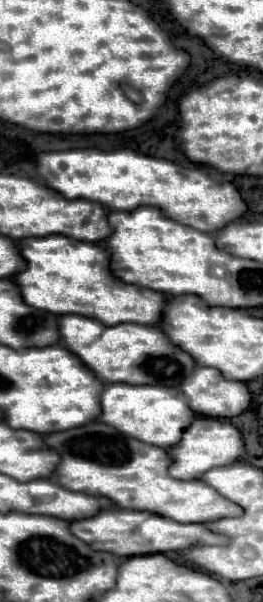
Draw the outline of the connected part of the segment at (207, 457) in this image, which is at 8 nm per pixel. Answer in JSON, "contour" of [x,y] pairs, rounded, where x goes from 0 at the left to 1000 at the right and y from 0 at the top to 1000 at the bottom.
{"contour":[[[749,691],[734,704],[696,718],[688,734],[643,744],[643,754],[665,764],[643,784],[658,794],[681,794],[681,797],[749,797],[802,777],[871,774],[871,771],[909,767],[924,761],[924,751],[932,751],[924,724],[878,701],[856,701],[833,694]]]}

